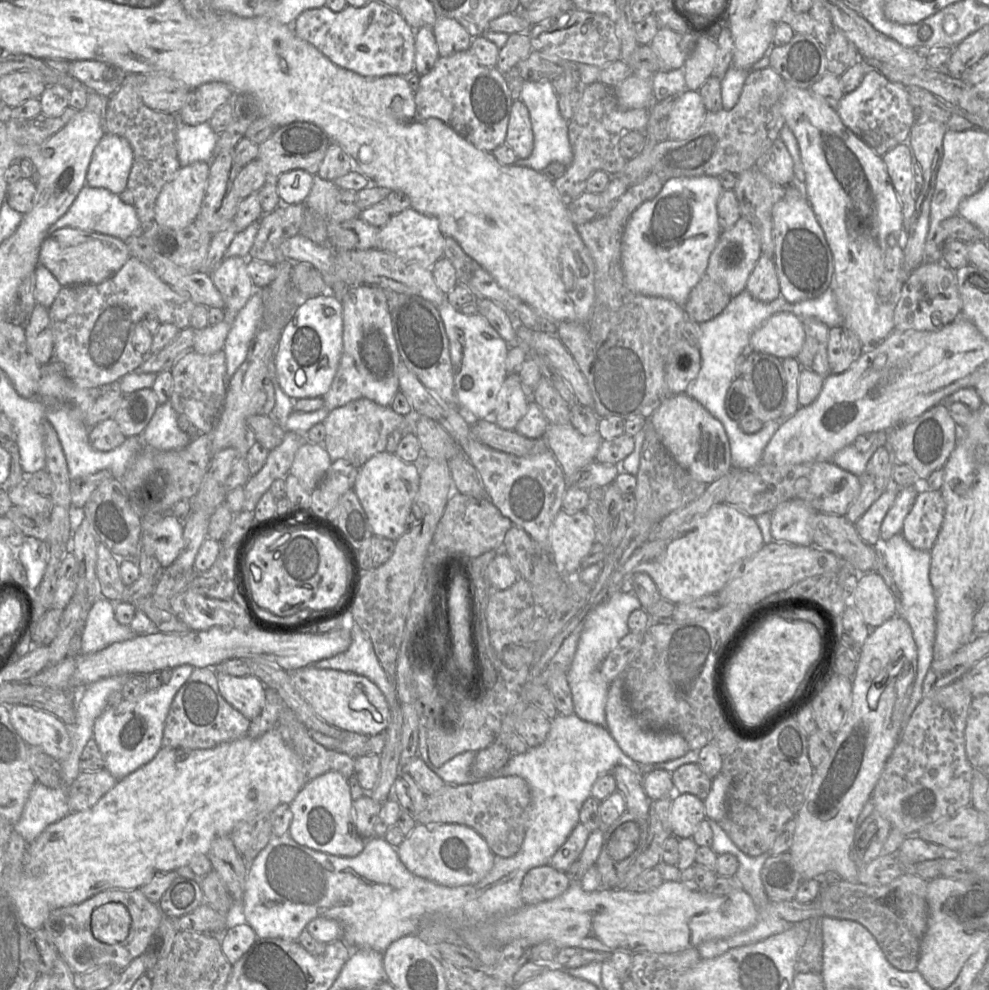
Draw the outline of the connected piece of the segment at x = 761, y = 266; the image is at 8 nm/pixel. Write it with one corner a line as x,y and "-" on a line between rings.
762,254
754,266
745,290
761,302
771,302
780,296
780,285
773,257

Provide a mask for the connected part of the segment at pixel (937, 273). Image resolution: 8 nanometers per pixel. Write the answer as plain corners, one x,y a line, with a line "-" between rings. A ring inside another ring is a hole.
924,261
915,268
901,288
894,310
894,327
898,330
935,331
961,316
955,271
940,261

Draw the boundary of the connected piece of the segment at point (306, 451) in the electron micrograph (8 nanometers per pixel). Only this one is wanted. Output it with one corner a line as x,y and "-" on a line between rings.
305,442
295,453
289,474
295,476
306,491
312,492
331,463
322,444

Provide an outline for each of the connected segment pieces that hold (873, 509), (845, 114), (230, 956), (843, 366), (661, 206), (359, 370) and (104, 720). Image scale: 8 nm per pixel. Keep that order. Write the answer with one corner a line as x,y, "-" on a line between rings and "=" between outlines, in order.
891,485
854,523
858,535
867,544
873,547
880,545
881,524
893,505
897,492
898,488
=
868,69
861,83
846,93
836,107
843,124
862,139
875,153
883,156
900,143
907,143
915,123
906,87
889,80
880,71
=
247,923
229,926
221,935
221,948
227,960
233,965
254,944
257,935
=
844,326
829,328
827,358
830,374
846,371
863,353
865,347
857,335
=
716,176
676,177
665,181
661,191
640,205
628,219
621,244
621,265
626,287
637,294
663,297
684,307
691,290
706,274
709,257
722,231
717,201
722,188
=
375,285
350,287
340,297
343,308
343,350
329,391
323,395
329,411
367,398
381,406
390,406
399,391
398,367
401,358
388,309
388,292
=
182,665
172,669
169,682
157,690
148,691
137,699
122,700
106,708
93,727
95,739
105,760
104,769
120,780
150,762
162,747
162,736
170,705
178,690
193,672
192,666

